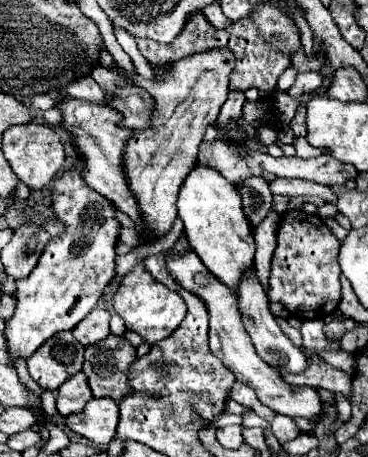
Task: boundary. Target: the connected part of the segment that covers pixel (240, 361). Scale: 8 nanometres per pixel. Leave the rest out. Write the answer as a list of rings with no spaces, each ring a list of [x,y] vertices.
[[[186,248],[182,254],[166,252],[166,266],[168,272],[172,272],[176,284],[182,286],[186,292],[198,296],[208,308],[210,352],[222,360],[222,364],[236,376],[236,380],[248,384],[256,392],[258,400],[276,414],[284,414],[290,418],[320,418],[324,414],[324,404],[314,388],[294,388],[282,378],[280,372],[276,372],[276,368],[268,368],[268,364],[264,364],[264,360],[256,356],[252,340],[248,340],[248,332],[244,332],[236,296],[202,264],[202,260],[192,248]]]

